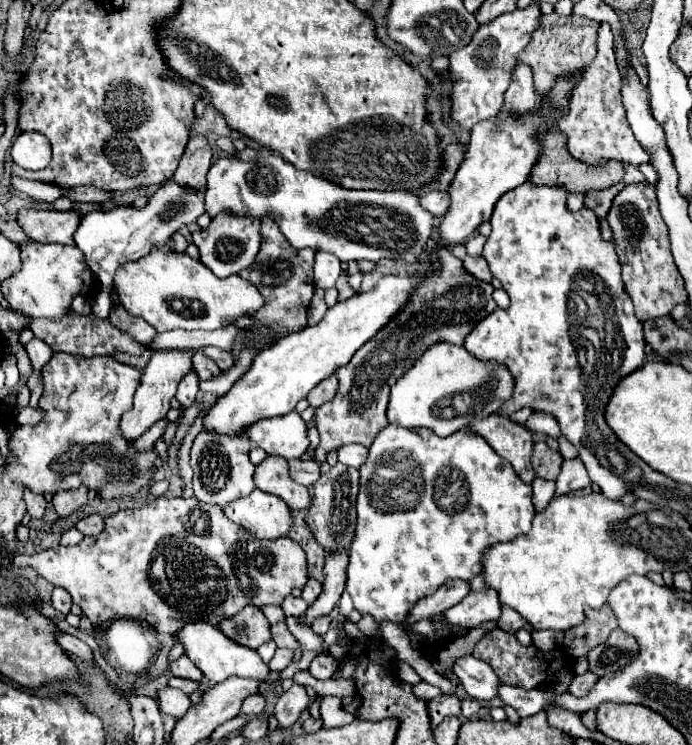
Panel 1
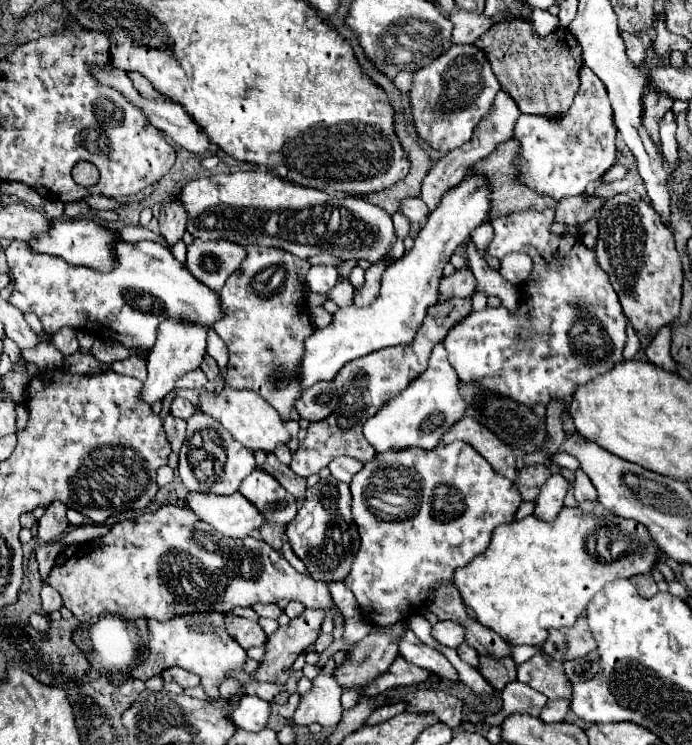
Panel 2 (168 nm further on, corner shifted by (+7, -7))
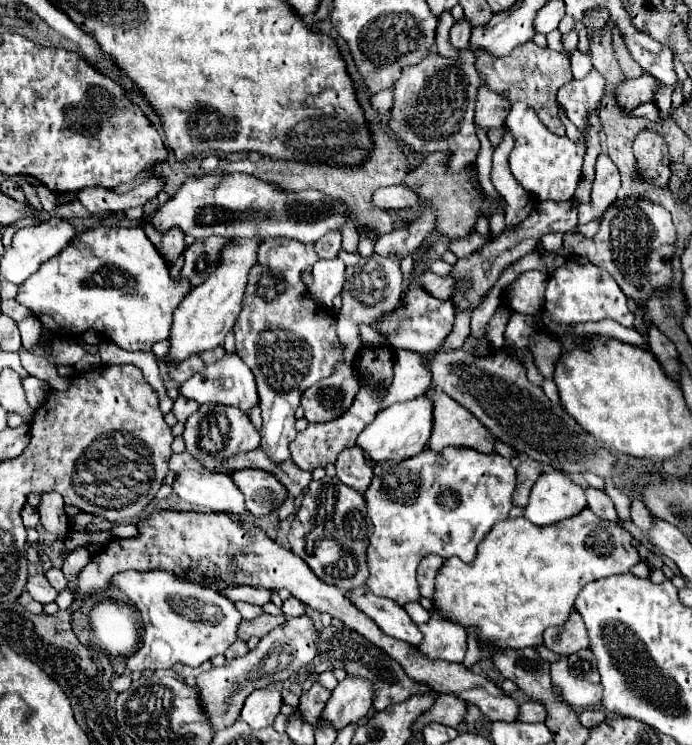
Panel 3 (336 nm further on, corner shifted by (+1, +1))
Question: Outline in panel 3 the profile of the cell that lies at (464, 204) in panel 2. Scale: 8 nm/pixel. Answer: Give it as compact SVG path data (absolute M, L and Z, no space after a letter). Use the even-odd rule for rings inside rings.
M418 272L412 274L410 290L406 292L400 306L390 316L384 316L384 320L380 320L376 330L380 334L384 334L390 342L390 346L394 346L394 348L430 354L436 348L440 348L444 344L446 336L452 332L456 312L454 312L452 304L448 304L448 300L436 300L436 298L428 296L426 292L420 292L420 288L416 288L416 276L418 276Z

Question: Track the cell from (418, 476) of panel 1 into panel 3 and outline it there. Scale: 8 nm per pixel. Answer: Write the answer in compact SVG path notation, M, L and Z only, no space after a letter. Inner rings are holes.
M430 448L420 454L402 460L400 464L376 464L372 488L364 494L368 504L368 516L374 524L374 534L368 546L370 576L366 586L372 588L376 596L392 598L396 604L420 600L416 584L416 566L428 554L438 554L442 558L458 556L464 562L472 562L476 556L476 546L490 532L490 528L508 518L512 504L512 492L516 488L516 470L510 466L508 458L498 454L482 454L472 448L446 448L444 452L432 452Z

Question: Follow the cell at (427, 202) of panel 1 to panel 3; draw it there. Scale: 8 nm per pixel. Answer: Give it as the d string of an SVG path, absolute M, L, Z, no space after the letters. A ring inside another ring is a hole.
M388 186L388 188L378 188L372 194L372 204L382 208L382 210L400 210L400 208L410 208L416 204L416 194L408 192L404 186Z

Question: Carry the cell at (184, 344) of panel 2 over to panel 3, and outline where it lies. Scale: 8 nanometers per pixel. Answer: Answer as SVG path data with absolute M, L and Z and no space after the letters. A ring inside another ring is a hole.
M256 236L230 240L220 254L214 274L204 284L190 290L188 296L184 296L184 300L174 310L174 324L172 324L172 332L168 338L170 354L164 358L166 364L186 360L192 354L216 348L224 342L226 334L232 330L236 322L236 316L242 310L242 296L248 284L248 272L256 264L256 254L258 254L260 244L262 240Z

